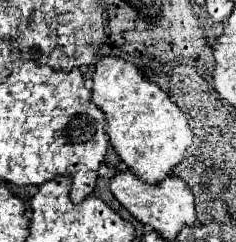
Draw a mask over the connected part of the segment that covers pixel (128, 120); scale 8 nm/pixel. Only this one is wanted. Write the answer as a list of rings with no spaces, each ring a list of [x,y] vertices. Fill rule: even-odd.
[[[116,55],[100,57],[94,69],[92,103],[104,113],[108,121],[110,143],[120,159],[140,179],[148,183],[162,181],[176,163],[182,161],[184,151],[192,143],[192,131],[186,115],[156,83],[140,75],[140,71]]]

